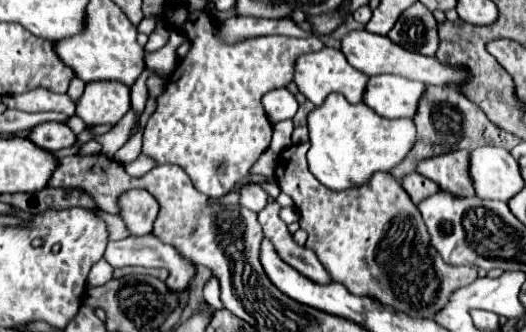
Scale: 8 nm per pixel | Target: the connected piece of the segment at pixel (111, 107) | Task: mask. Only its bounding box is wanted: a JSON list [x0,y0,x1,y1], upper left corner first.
[77,81,131,125]

